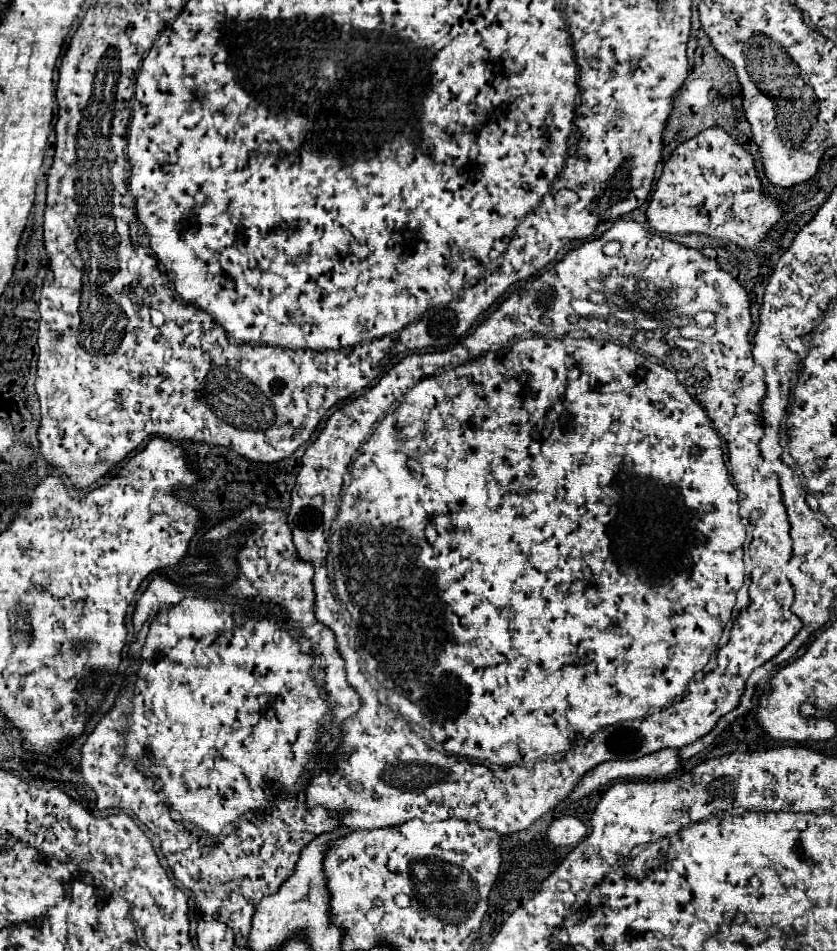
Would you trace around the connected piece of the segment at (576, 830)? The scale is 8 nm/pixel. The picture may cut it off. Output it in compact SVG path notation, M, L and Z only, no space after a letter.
M559 817L555 819L549 829L547 829L547 837L553 845L577 845L579 841L583 841L587 835L587 827L577 819L577 817Z

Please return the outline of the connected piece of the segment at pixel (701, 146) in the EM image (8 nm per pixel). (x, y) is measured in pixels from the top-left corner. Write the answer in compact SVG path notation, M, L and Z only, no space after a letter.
M711 127L697 137L683 141L671 153L657 181L655 193L649 199L647 219L649 225L659 233L703 233L723 243L737 243L739 247L753 249L759 241L763 241L767 231L781 219L785 211L787 207L779 205L775 199L761 191L761 181L753 165L753 155L747 153L721 127Z

